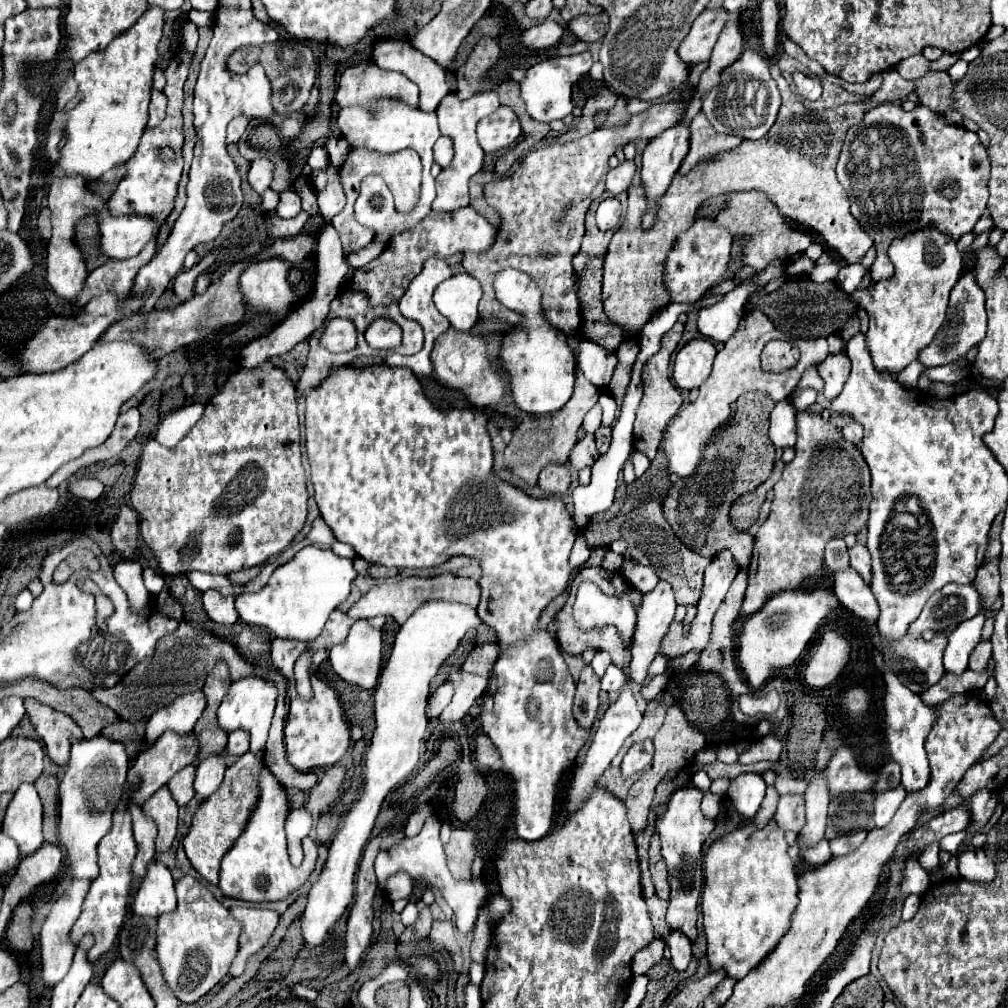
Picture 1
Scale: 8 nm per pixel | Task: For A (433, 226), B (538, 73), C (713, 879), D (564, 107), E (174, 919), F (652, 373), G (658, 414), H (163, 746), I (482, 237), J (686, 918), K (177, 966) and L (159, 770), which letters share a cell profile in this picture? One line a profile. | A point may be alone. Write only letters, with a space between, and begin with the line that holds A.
A I
B D
C
E K
F G
H L
J

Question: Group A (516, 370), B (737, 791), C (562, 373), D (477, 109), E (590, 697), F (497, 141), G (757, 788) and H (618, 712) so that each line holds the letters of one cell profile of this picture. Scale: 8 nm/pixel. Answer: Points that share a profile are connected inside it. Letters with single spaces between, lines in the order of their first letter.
A C
B G
D
E
F
H

